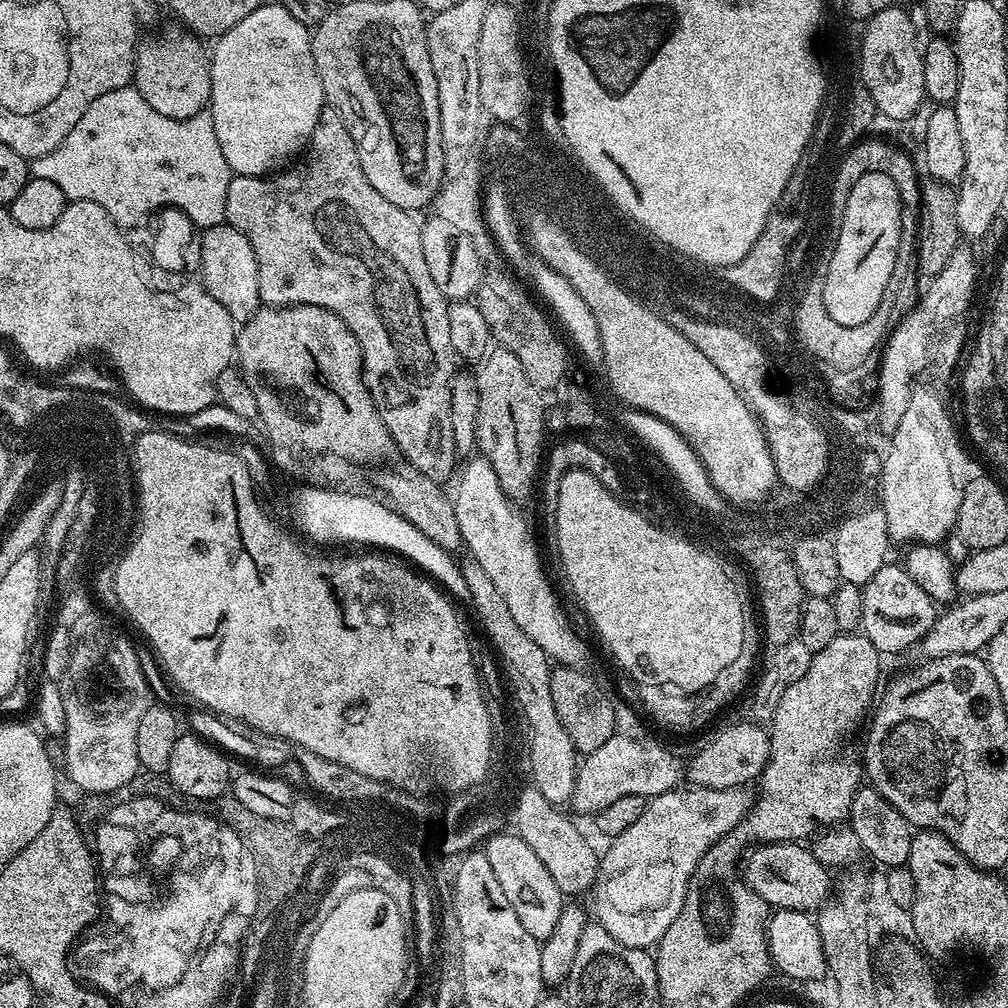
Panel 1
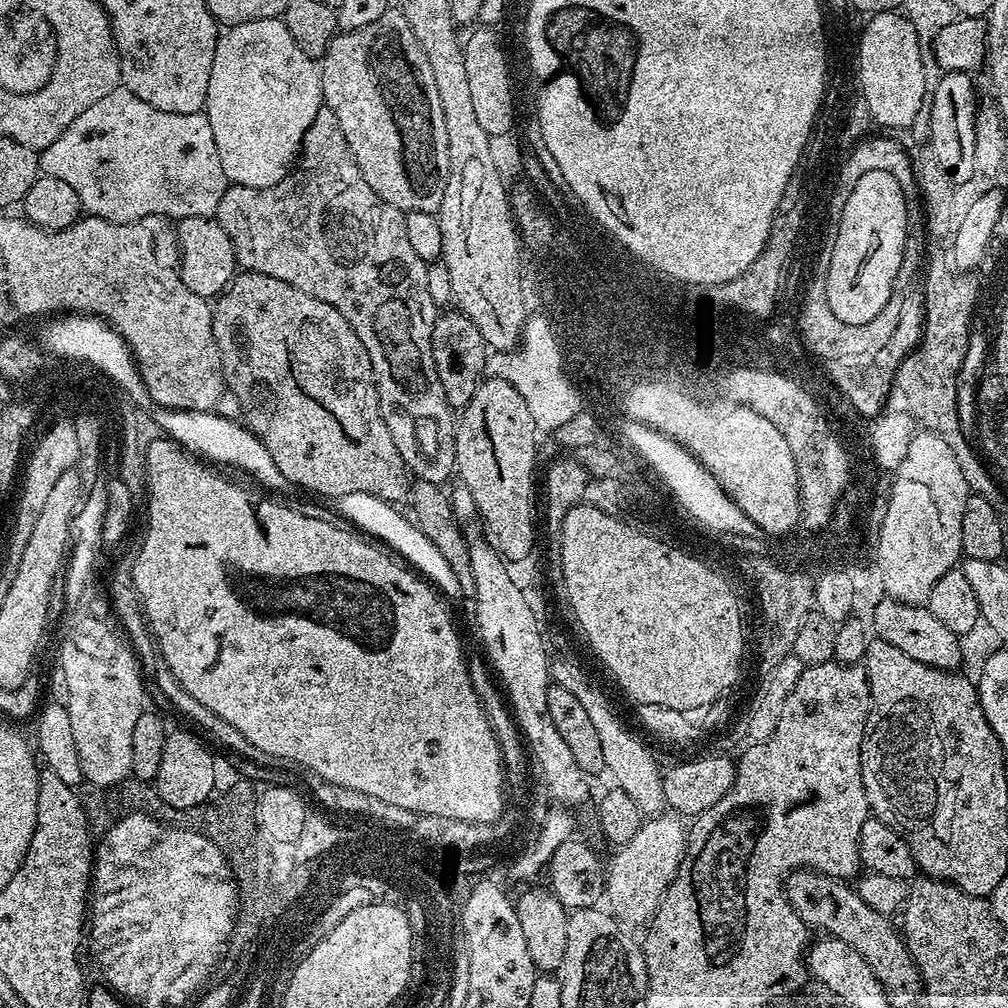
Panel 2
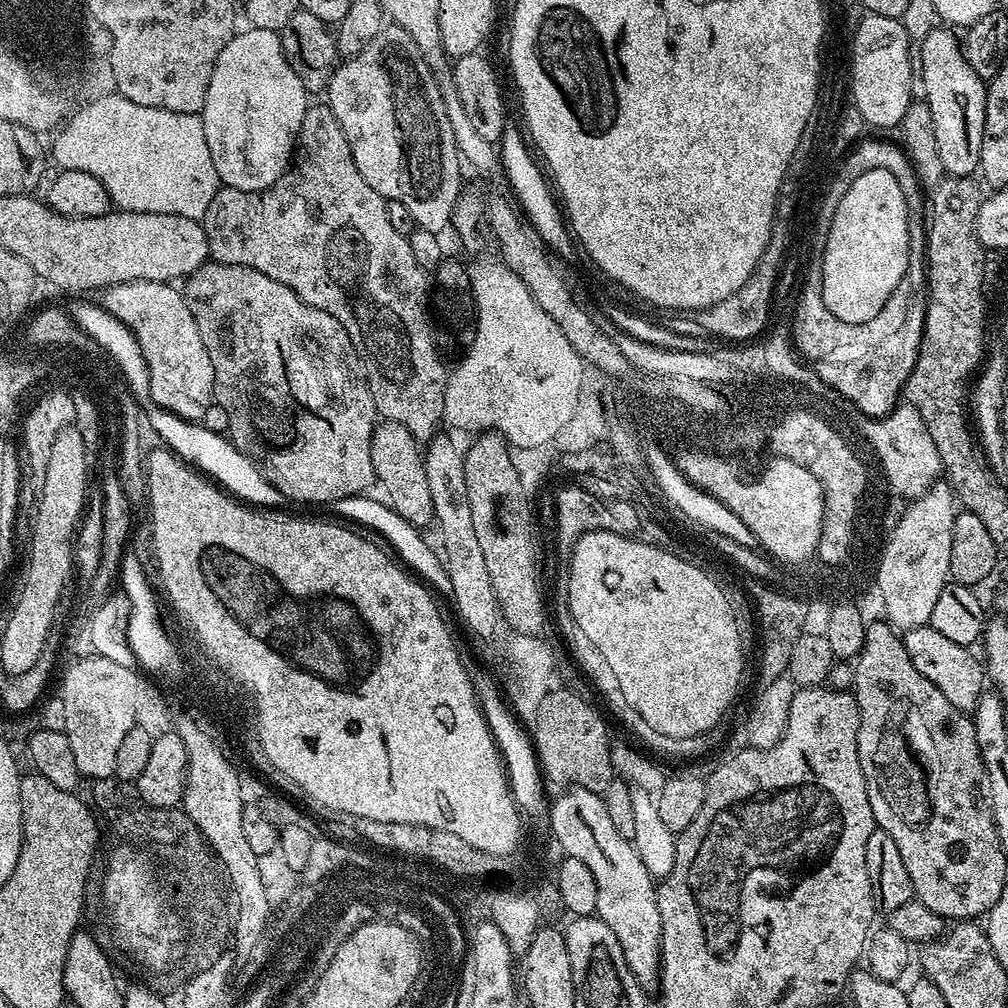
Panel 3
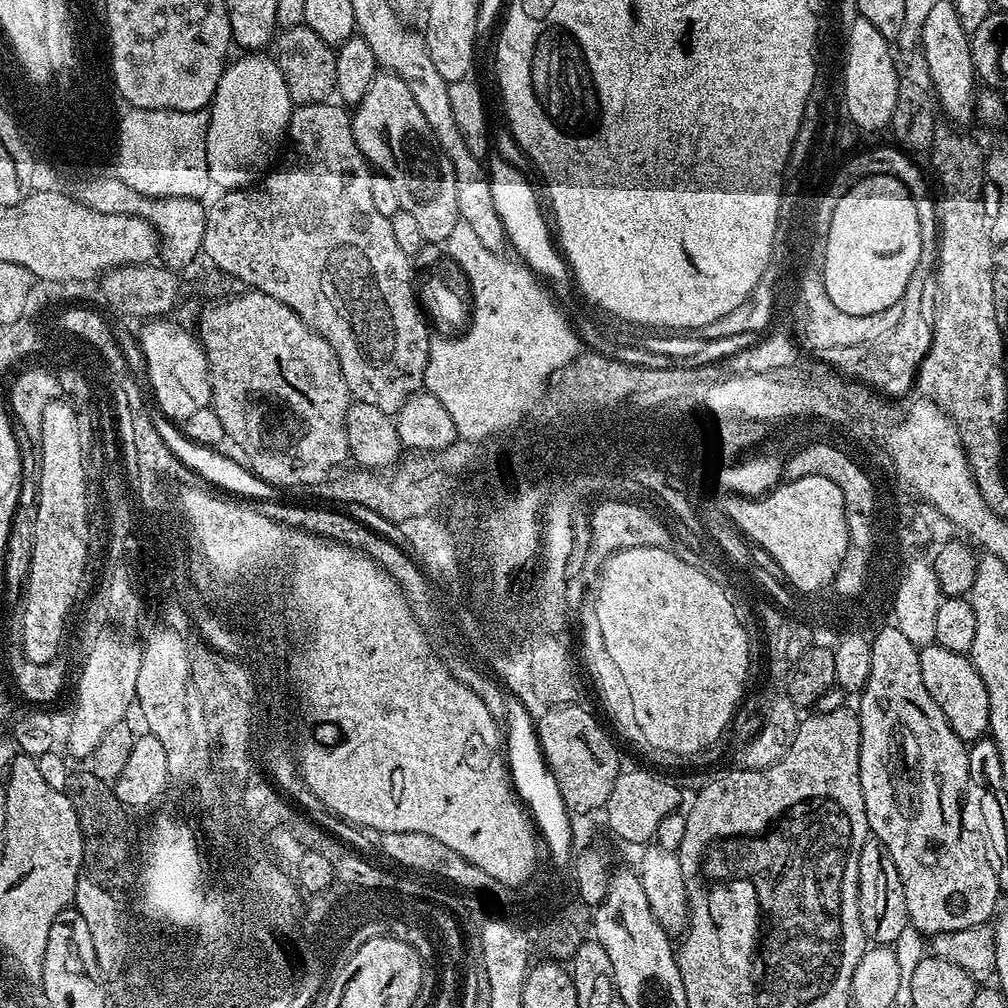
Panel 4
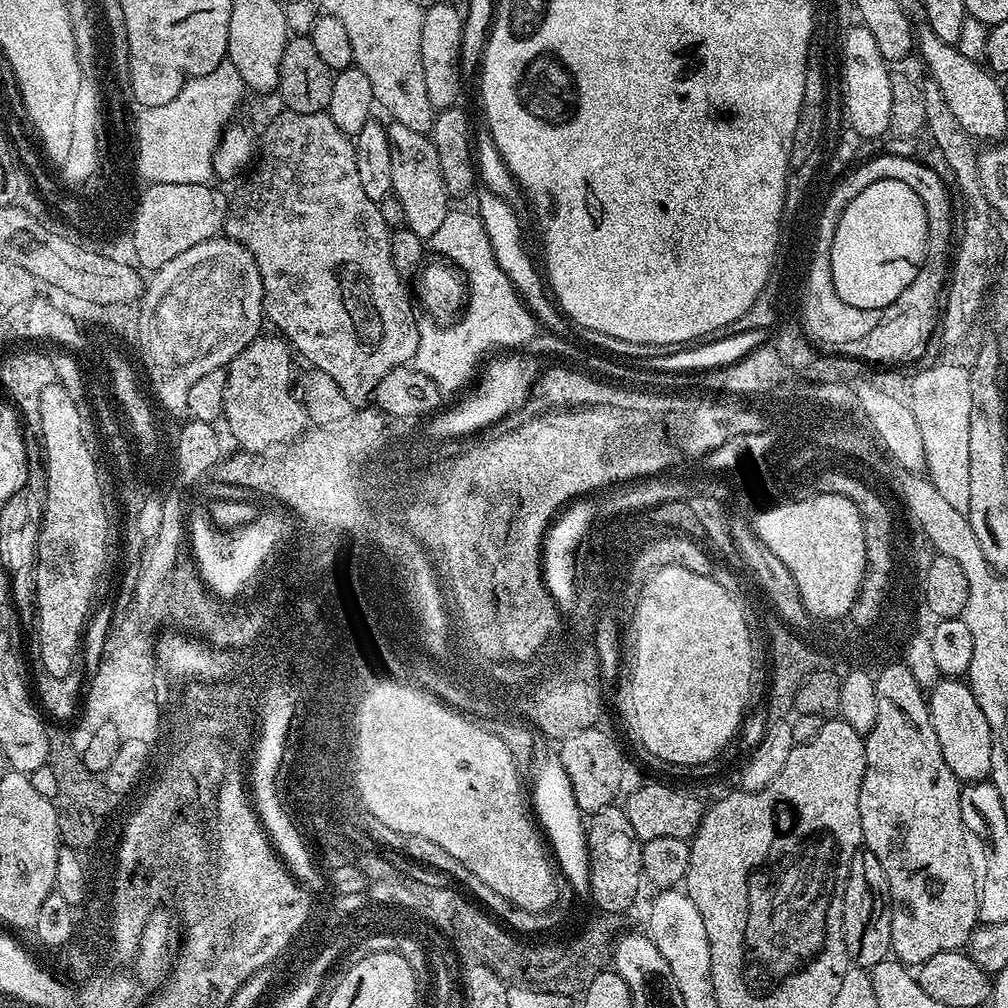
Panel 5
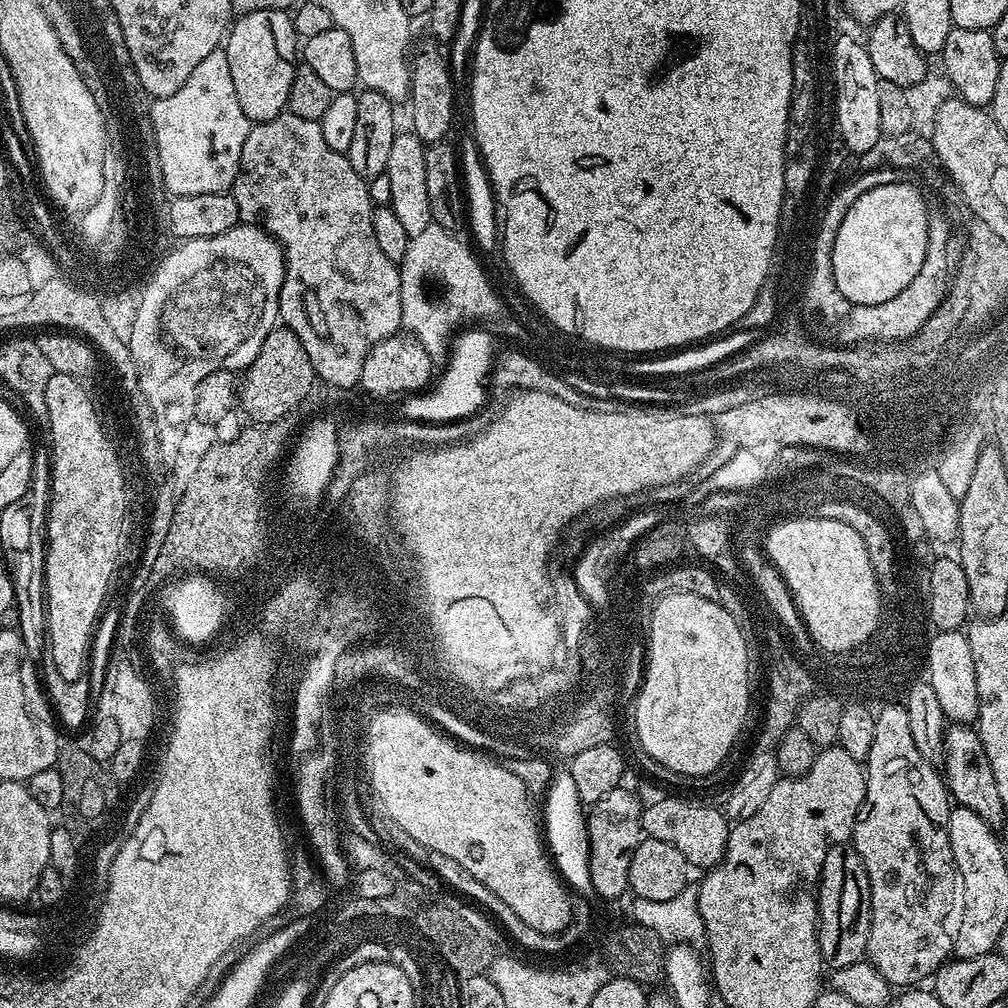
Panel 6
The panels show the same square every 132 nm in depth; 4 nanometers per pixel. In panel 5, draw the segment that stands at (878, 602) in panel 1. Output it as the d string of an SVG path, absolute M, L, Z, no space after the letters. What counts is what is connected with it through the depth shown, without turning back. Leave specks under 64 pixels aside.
M941 678L927 693L928 713L938 734L938 746L942 746L942 758L946 766L961 782L984 782L992 771L992 731L972 687L960 678Z

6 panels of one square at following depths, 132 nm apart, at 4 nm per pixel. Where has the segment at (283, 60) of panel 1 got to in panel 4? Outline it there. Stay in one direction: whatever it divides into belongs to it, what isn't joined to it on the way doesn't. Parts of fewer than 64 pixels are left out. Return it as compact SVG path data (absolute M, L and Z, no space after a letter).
M240 55L244 56L225 67L208 118L206 162L212 183L220 190L251 188L273 167L294 107L282 70L271 55Z

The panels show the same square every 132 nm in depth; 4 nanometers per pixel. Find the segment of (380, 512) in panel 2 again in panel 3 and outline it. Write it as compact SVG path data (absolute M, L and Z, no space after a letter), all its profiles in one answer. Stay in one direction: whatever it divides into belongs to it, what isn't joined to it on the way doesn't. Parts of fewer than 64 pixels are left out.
M361 494L351 496L336 501L334 505L335 513L357 525L364 525L378 532L391 546L391 551L413 572L416 573L427 585L430 585L439 595L451 595L454 588L450 585L450 578L443 563L441 555L422 538L423 533L412 525L391 507L385 501L370 498L371 495Z

